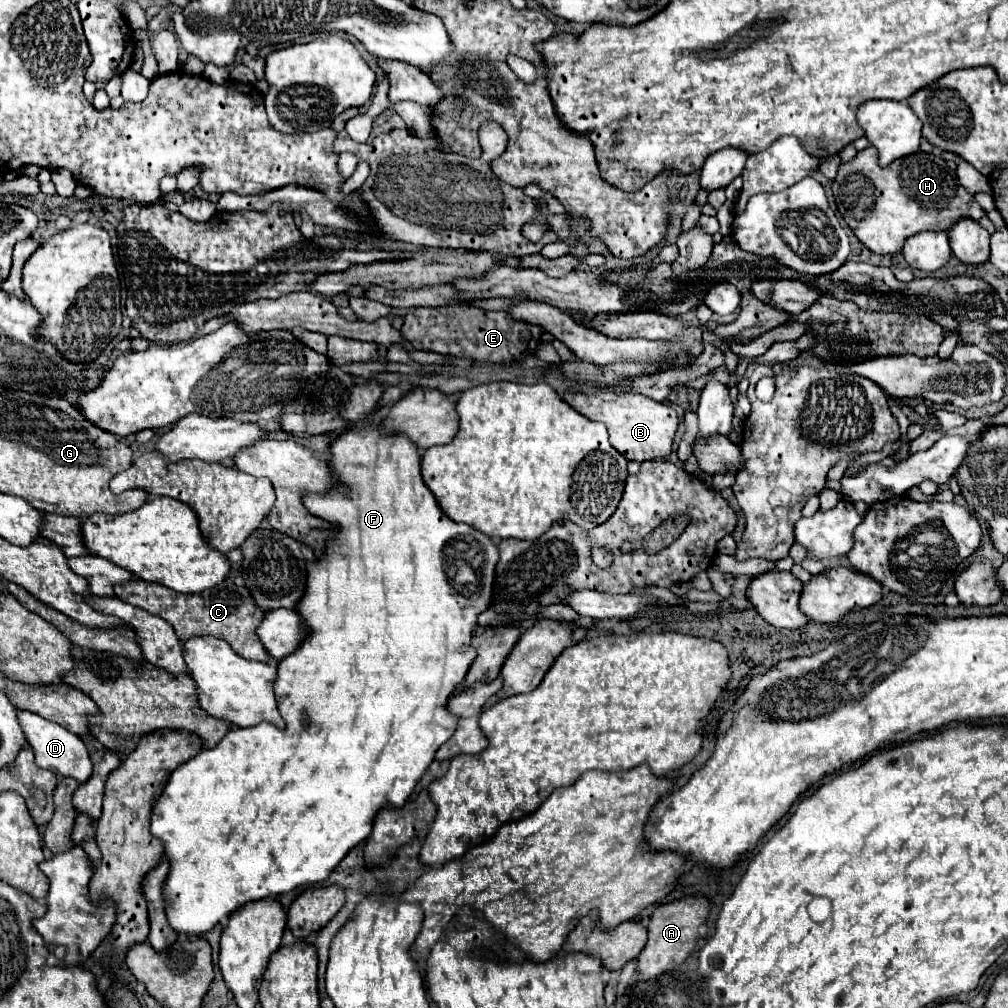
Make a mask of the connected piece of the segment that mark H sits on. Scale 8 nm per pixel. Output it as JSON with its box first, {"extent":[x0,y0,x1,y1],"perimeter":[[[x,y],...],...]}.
{"extent":[833,146,985,254],"perimeter":[[[869,146],[851,162],[841,164],[833,180],[833,194],[847,226],[875,254],[899,252],[905,238],[917,232],[947,232],[961,218],[979,220],[985,216],[973,194],[959,184],[955,170],[941,156],[921,150],[881,168],[877,148]]]}

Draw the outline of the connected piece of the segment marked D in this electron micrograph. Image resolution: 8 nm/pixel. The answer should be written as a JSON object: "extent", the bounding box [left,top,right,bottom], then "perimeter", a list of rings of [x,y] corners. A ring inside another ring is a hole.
{"extent":[17,710,93,784],"perimeter":[[[23,710],[23,712],[17,712],[17,716],[19,716],[19,724],[25,732],[25,738],[35,752],[37,766],[41,766],[45,770],[51,770],[53,774],[75,778],[79,784],[89,780],[89,776],[93,774],[93,764],[91,764],[91,758],[89,758],[89,752],[87,752],[83,740],[77,734],[73,734],[67,728],[63,728],[61,724],[49,722],[49,720],[41,718],[33,712]]]}

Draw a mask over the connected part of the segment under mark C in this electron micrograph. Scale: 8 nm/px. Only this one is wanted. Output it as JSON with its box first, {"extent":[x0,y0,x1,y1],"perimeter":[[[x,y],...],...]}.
{"extent":[115,578,279,664],"perimeter":[[[133,578],[133,580],[117,586],[115,594],[117,594],[117,598],[125,600],[127,604],[139,606],[139,608],[167,620],[175,628],[177,636],[183,642],[193,636],[215,636],[215,638],[229,642],[231,648],[247,660],[279,664],[279,660],[269,656],[269,652],[257,638],[255,630],[261,624],[261,620],[265,618],[265,612],[261,608],[257,608],[257,604],[253,604],[253,596],[249,596],[249,590],[245,586],[235,586],[233,582],[223,582],[201,594],[181,594],[163,584]]]}

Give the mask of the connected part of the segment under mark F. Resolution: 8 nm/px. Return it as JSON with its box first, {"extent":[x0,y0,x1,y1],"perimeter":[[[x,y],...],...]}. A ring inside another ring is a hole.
{"extent":[151,382,499,936],"perimeter":[[[373,382],[357,384],[351,390],[351,398],[345,404],[341,416],[351,422],[351,428],[343,432],[331,444],[331,468],[337,472],[343,488],[337,488],[329,494],[305,496],[305,506],[315,516],[339,524],[337,540],[329,542],[329,548],[315,564],[307,564],[307,592],[297,606],[299,614],[305,616],[305,624],[309,626],[309,636],[293,654],[281,660],[277,666],[275,694],[281,700],[281,714],[287,722],[285,730],[275,726],[251,726],[251,728],[231,728],[223,740],[215,748],[203,748],[189,762],[181,764],[169,778],[161,798],[155,802],[151,812],[151,834],[163,842],[163,858],[169,862],[169,872],[163,882],[163,900],[165,914],[171,928],[177,934],[195,934],[201,936],[209,932],[221,918],[229,918],[235,910],[239,910],[247,902],[257,902],[265,898],[277,898],[283,894],[291,894],[297,888],[309,884],[321,884],[329,878],[329,874],[337,868],[337,864],[347,856],[351,848],[361,844],[371,834],[371,824],[375,814],[381,808],[401,808],[429,764],[433,762],[435,752],[441,744],[445,744],[457,726],[457,718],[447,712],[447,698],[453,694],[455,686],[465,680],[469,664],[475,660],[475,650],[471,648],[473,628],[477,626],[477,616],[489,606],[495,564],[499,560],[497,546],[483,532],[475,530],[469,524],[453,522],[445,512],[441,512],[435,496],[429,492],[421,478],[419,470],[419,452],[407,440],[407,436],[381,436],[377,430],[379,420],[375,422],[375,404],[381,398],[381,386]],[[365,424],[371,428],[365,430]],[[303,710],[309,712],[307,728],[301,726]]]}

